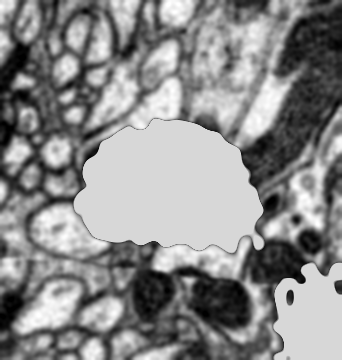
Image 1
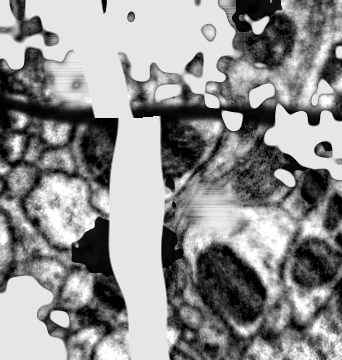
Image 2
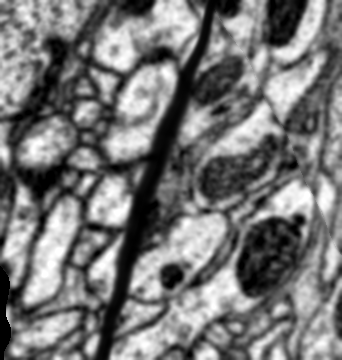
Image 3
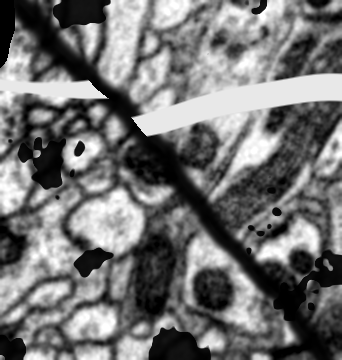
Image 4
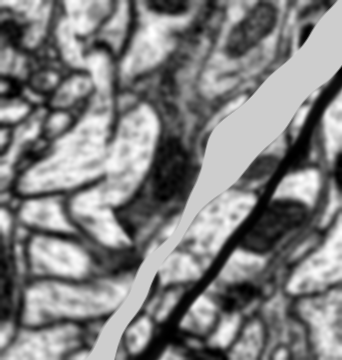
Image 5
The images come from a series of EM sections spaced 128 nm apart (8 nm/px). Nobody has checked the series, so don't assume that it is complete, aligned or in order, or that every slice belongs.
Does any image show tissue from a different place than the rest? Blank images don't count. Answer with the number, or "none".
none

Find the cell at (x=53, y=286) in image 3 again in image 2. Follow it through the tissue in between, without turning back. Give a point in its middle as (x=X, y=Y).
(x=57, y=128)

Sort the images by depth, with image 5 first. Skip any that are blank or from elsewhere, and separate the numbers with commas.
5, 3, 4, 1, 2

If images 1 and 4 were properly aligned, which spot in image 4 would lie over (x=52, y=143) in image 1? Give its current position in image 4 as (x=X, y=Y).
(x=83, y=134)

